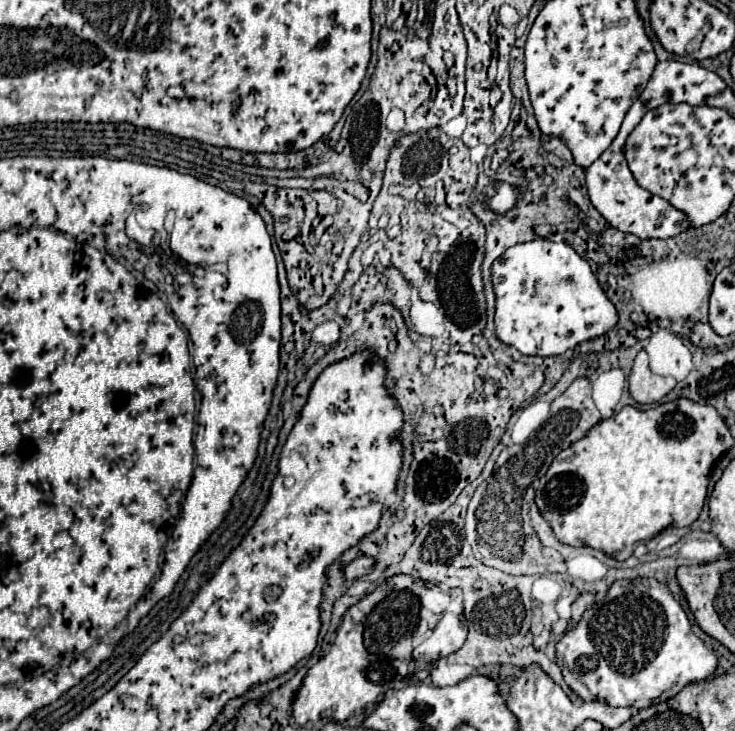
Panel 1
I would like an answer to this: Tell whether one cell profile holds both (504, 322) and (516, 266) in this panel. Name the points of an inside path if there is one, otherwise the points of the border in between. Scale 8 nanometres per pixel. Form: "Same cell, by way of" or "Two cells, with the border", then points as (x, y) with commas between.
Same cell, by way of (512, 294)

